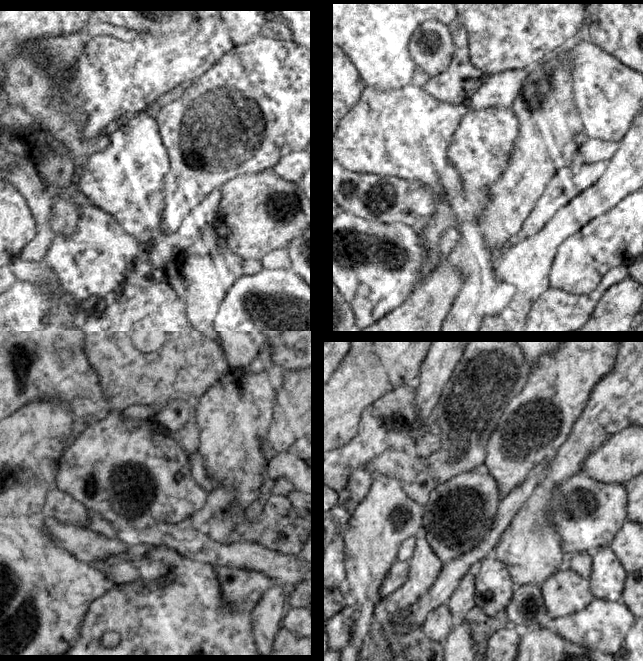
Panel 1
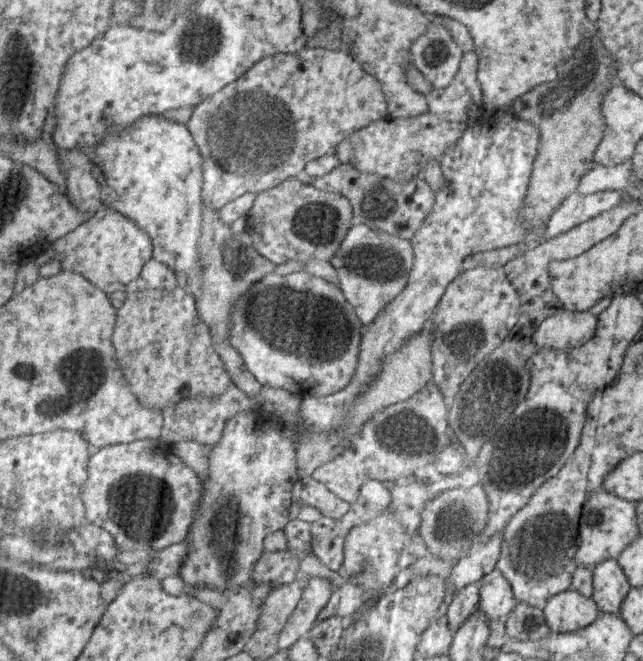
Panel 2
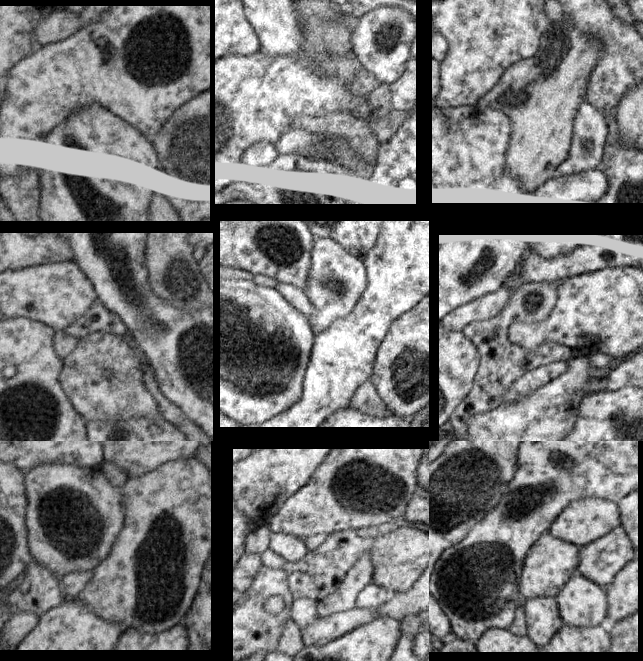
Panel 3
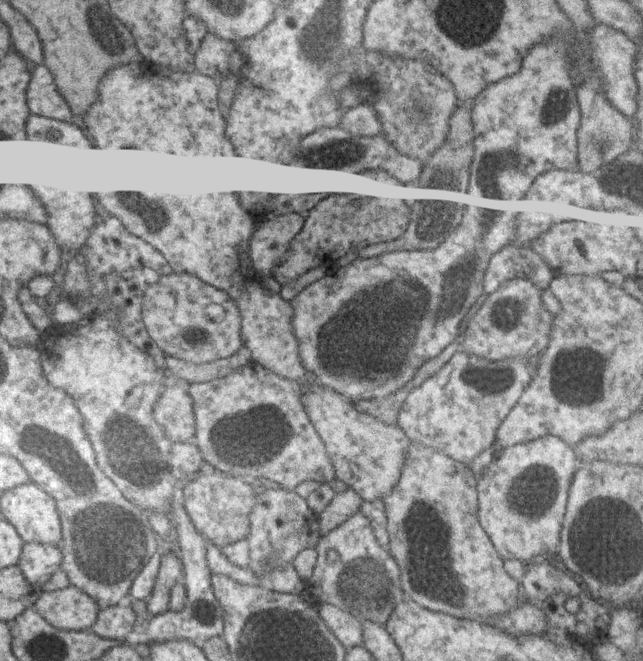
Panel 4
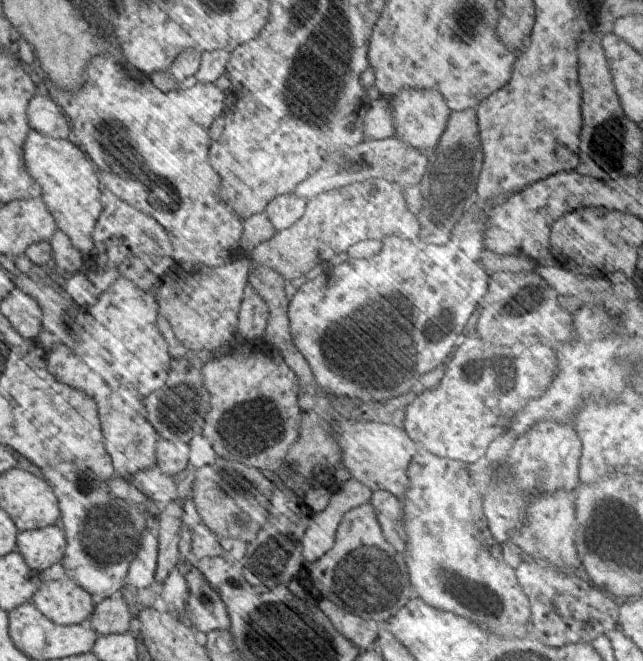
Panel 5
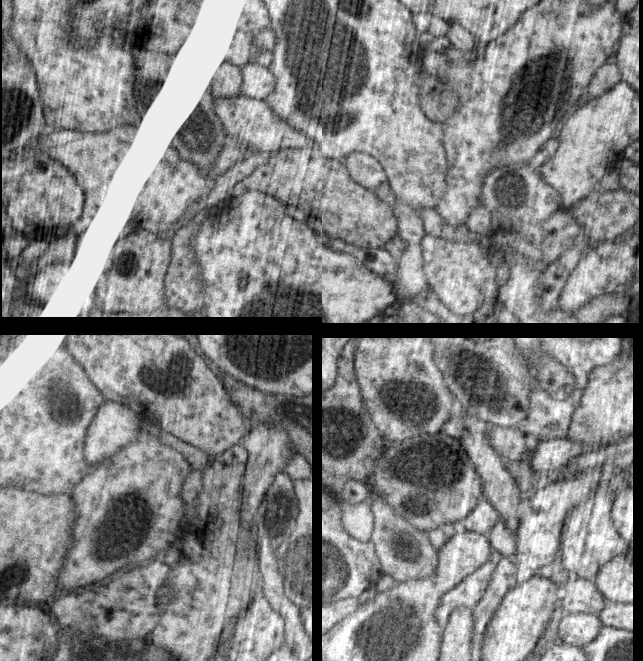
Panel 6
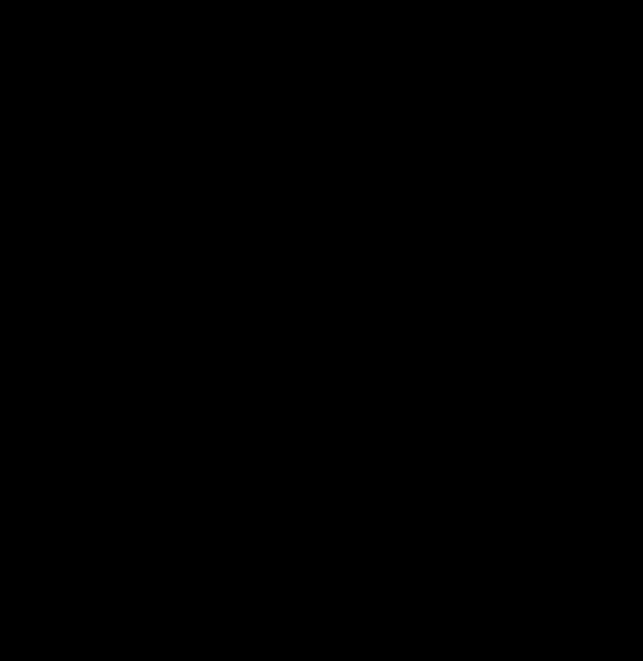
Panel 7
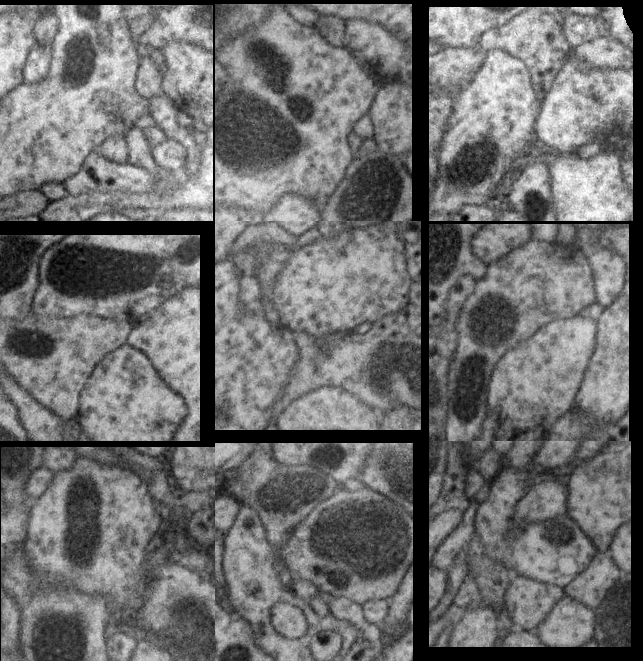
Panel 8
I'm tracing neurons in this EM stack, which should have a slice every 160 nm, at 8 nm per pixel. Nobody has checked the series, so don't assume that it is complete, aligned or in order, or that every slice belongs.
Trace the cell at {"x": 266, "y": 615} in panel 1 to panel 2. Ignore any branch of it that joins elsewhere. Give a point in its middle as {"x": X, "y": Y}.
{"x": 278, "y": 609}

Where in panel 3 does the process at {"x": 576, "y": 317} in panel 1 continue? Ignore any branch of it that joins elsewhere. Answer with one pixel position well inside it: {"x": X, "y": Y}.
{"x": 541, "y": 377}

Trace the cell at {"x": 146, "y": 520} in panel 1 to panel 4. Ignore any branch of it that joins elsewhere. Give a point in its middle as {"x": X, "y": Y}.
{"x": 520, "y": 500}

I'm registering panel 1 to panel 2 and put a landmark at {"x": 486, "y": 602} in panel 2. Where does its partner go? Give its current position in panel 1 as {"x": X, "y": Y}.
{"x": 483, "y": 591}

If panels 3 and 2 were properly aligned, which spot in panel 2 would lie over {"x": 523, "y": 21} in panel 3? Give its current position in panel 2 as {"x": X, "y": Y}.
{"x": 556, "y": 17}

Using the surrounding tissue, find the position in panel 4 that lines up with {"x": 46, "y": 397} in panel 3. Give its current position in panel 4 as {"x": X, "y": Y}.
{"x": 555, "y": 350}

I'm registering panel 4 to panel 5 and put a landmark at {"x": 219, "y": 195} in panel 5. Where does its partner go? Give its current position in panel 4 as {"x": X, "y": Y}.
{"x": 217, "y": 213}

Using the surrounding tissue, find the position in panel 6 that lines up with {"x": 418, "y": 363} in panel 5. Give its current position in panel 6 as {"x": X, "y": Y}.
{"x": 231, "y": 346}

